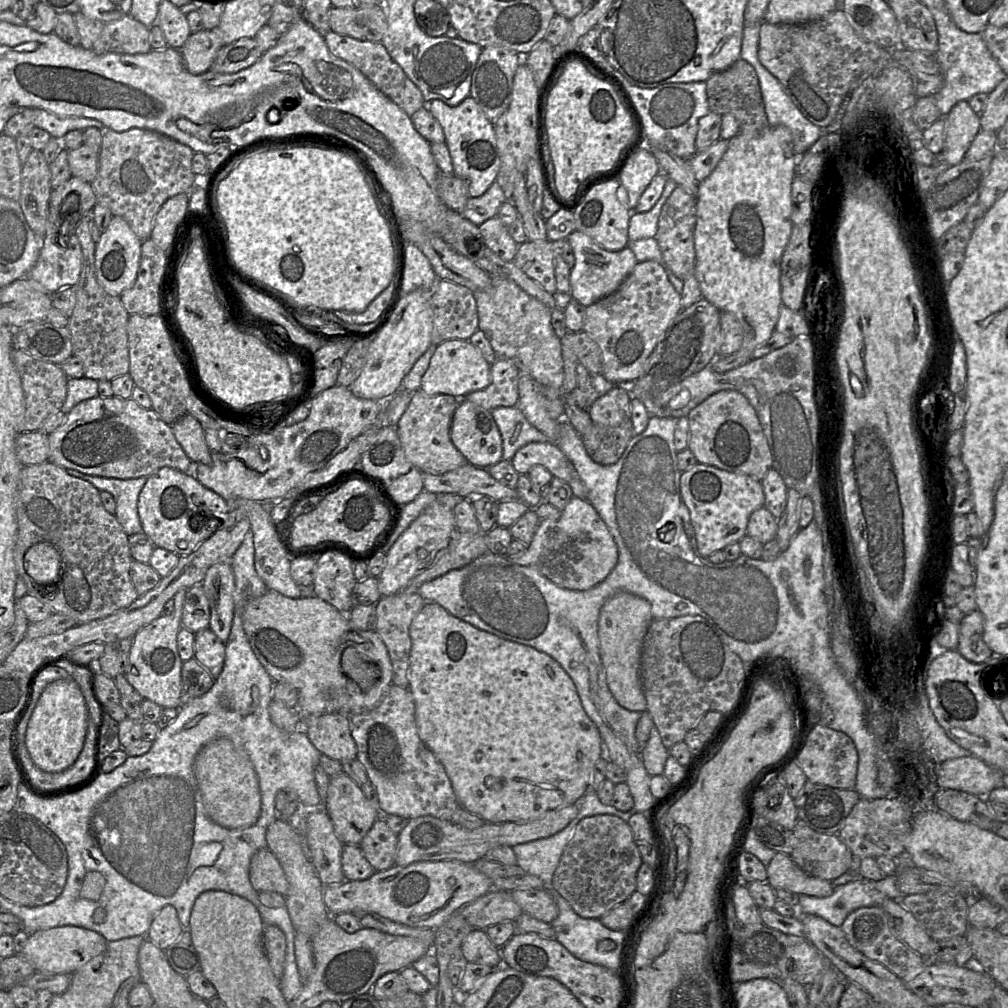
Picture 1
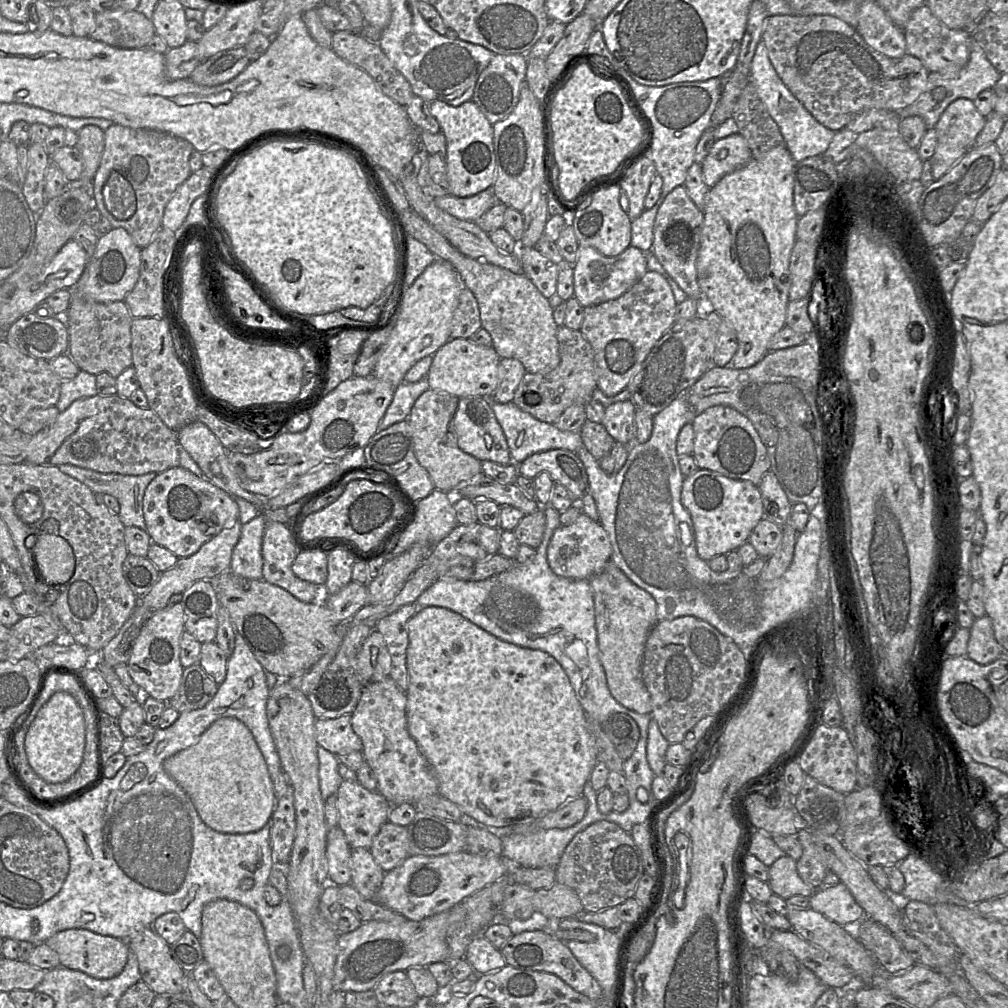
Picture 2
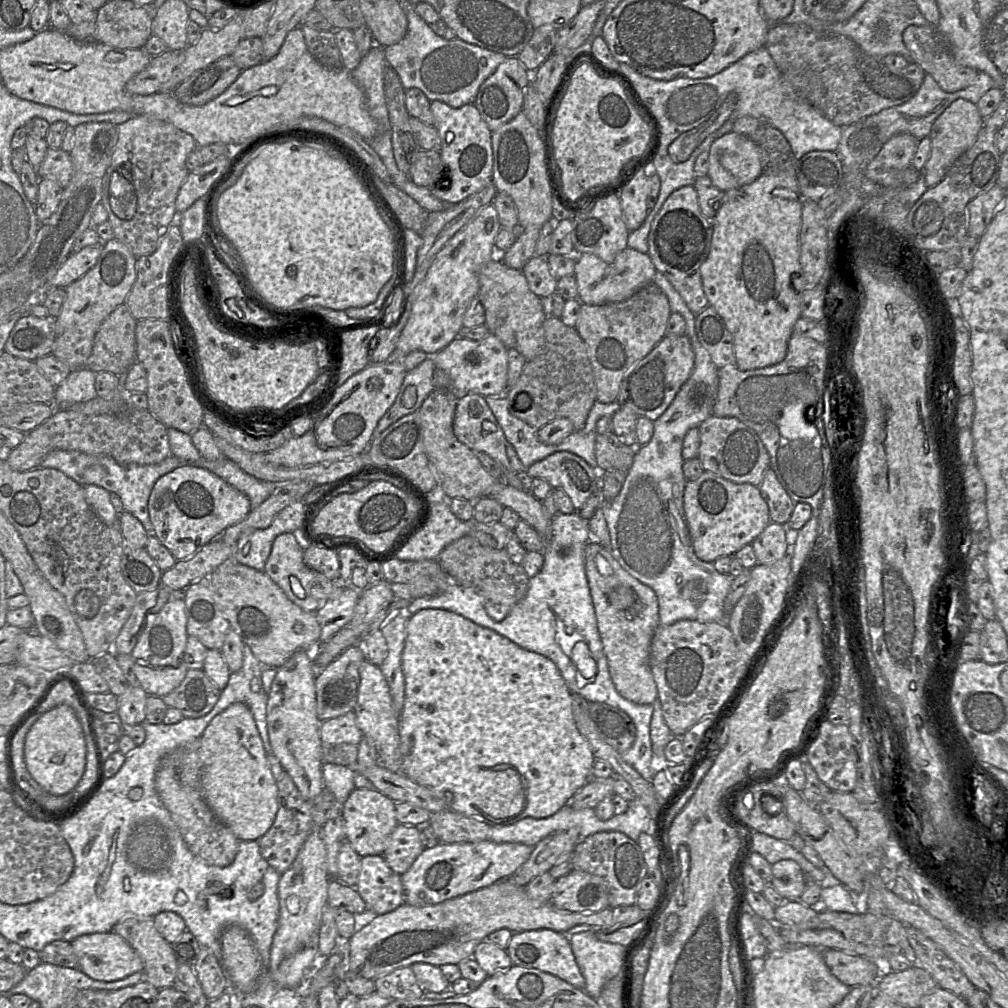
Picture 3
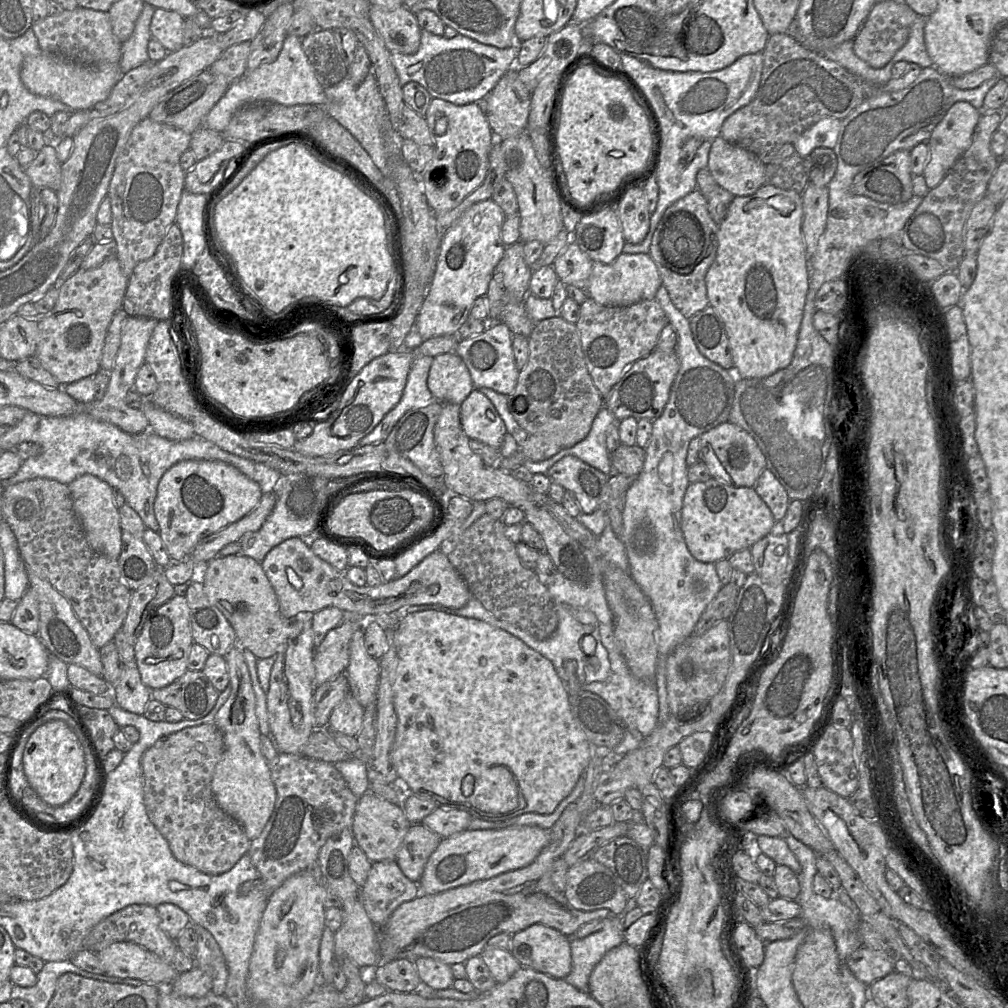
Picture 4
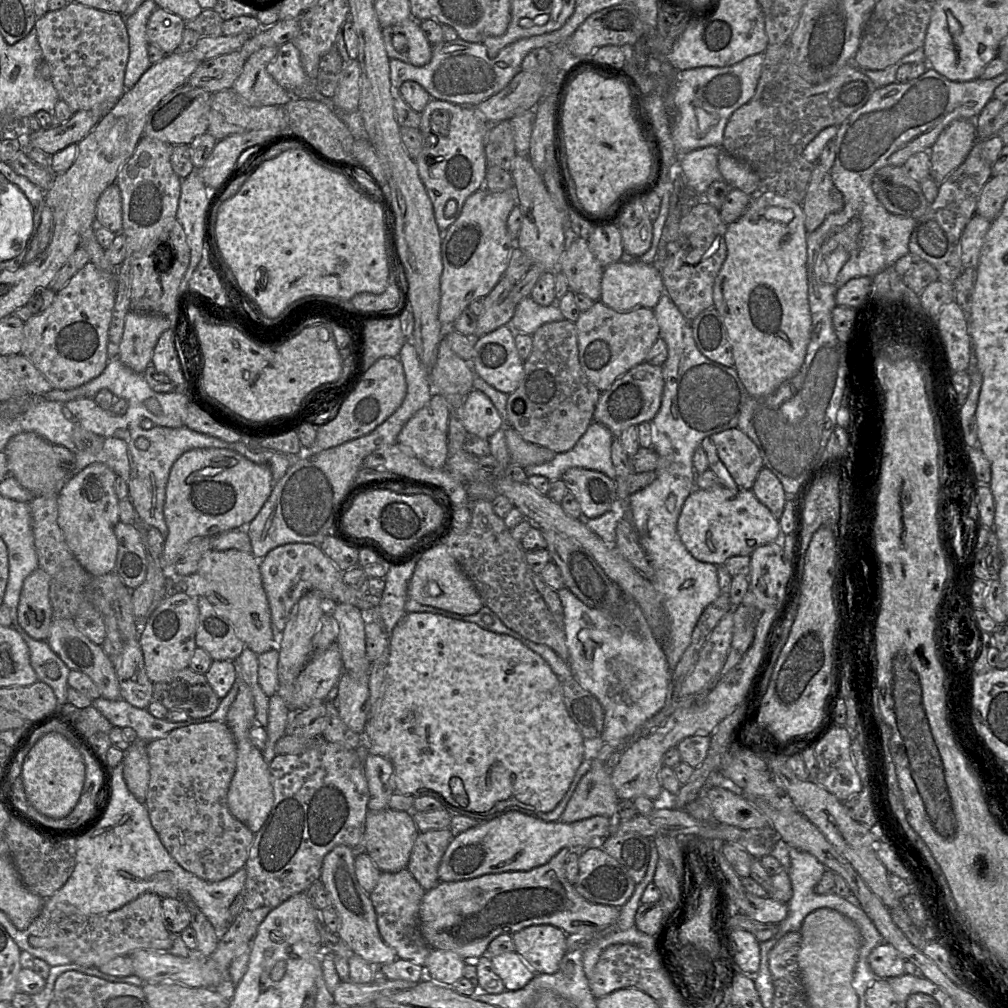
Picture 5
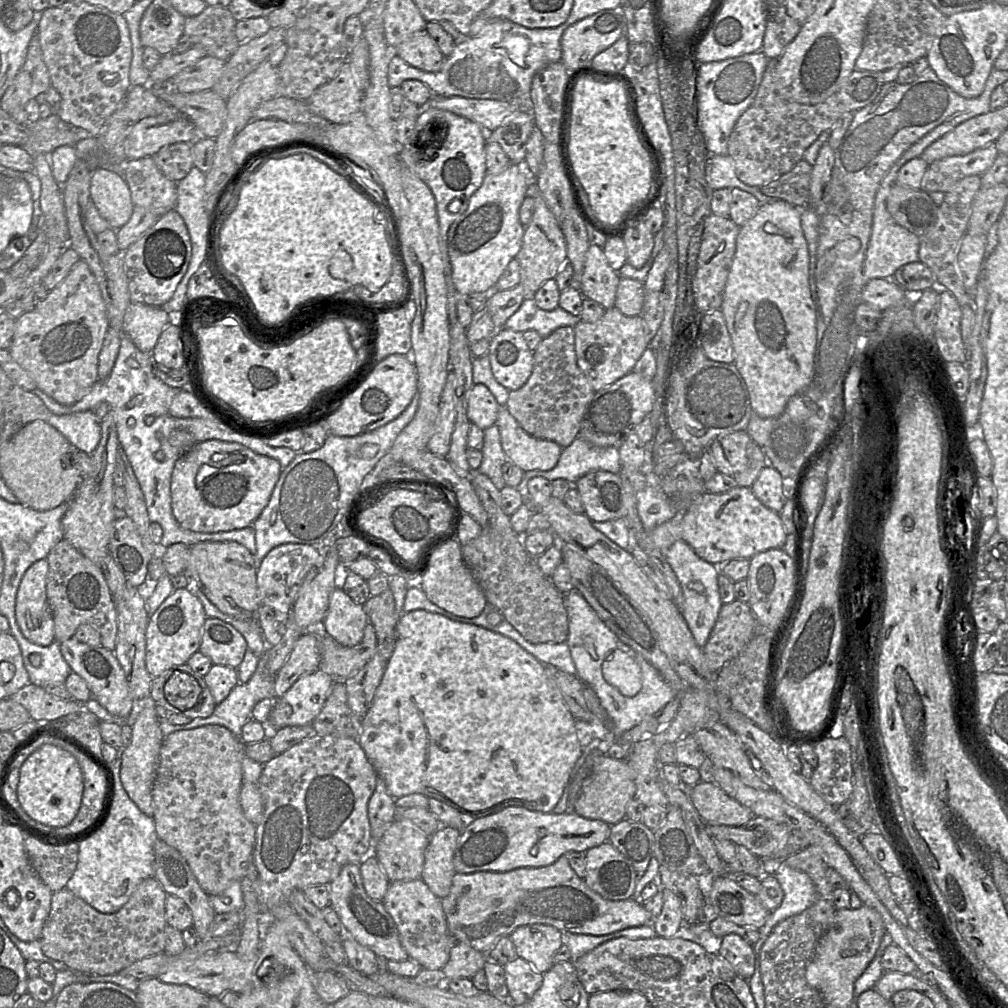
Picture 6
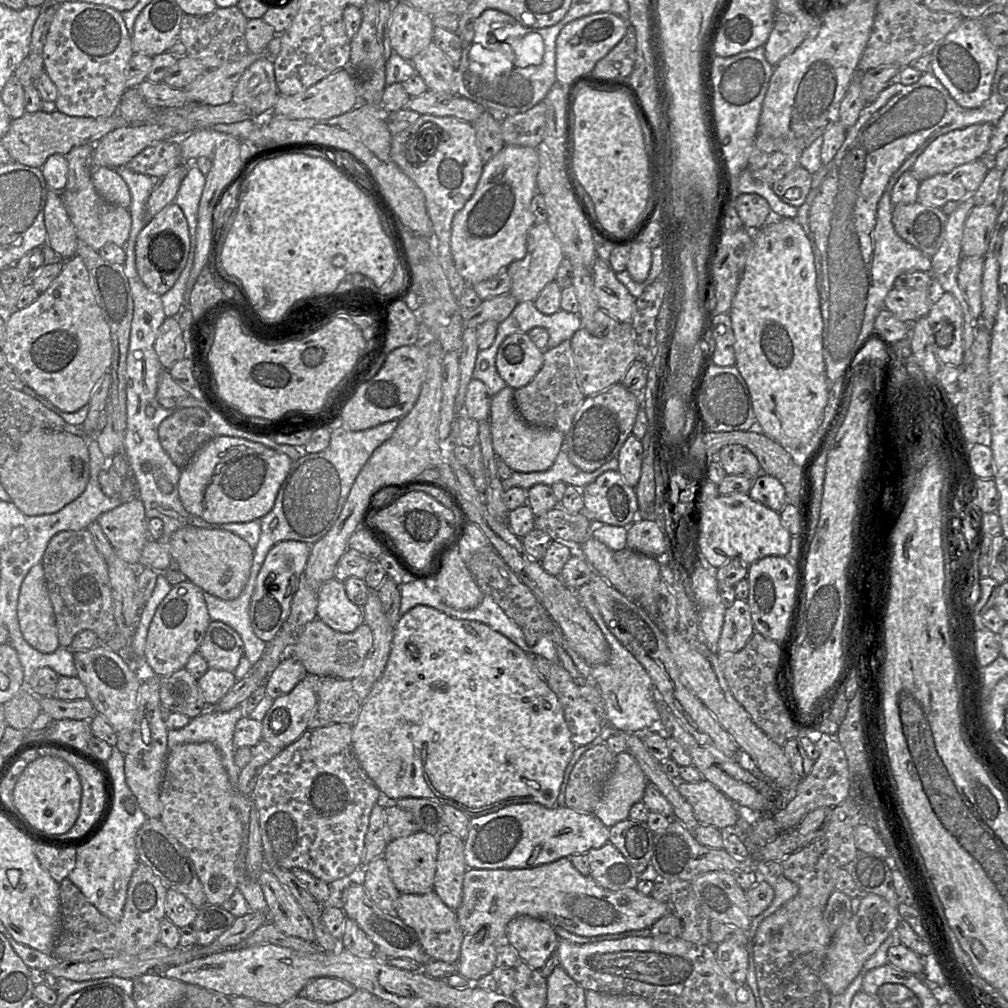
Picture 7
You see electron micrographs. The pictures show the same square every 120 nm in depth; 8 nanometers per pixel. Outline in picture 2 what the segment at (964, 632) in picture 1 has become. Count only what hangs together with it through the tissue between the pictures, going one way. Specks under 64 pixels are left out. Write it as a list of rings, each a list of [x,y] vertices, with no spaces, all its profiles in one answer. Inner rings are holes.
[[[988,615],[976,618],[970,628],[966,655],[981,665],[987,665],[1001,656],[1001,648]]]

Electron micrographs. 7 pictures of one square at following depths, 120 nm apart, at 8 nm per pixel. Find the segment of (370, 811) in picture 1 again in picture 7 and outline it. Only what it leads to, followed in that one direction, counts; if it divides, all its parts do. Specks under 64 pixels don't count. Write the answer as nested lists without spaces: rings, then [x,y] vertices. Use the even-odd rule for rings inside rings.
[[[421,830],[408,836],[390,839],[382,857],[387,863],[395,887],[401,893],[426,894],[434,891],[437,854],[438,837]]]

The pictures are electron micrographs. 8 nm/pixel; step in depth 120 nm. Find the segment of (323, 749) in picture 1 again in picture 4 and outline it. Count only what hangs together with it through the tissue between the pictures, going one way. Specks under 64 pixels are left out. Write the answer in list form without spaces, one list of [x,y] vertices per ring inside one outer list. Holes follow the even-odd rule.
[[[349,693],[343,701],[333,709],[326,728],[334,732],[356,737],[362,728],[364,709],[365,708]]]

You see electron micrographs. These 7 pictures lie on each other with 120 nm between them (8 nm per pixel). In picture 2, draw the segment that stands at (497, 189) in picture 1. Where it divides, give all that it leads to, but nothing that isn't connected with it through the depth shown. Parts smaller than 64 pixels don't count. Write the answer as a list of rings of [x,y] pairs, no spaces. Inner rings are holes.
[[[492,188],[483,190],[474,196],[445,195],[434,198],[435,204],[440,209],[459,219],[470,221],[477,221],[496,201]]]

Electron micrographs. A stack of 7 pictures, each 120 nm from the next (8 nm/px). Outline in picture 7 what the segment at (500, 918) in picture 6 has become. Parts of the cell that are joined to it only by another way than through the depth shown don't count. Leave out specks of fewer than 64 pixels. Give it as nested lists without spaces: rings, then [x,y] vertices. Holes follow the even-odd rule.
[[[562,857],[532,868],[468,868],[463,879],[462,902],[455,912],[466,934],[476,934],[480,930],[485,930],[483,943],[500,944],[505,941],[508,923],[521,915],[545,920],[553,927],[559,926],[573,934],[590,937],[650,928],[670,911],[670,903],[659,902],[650,895],[643,895],[636,888],[617,891],[603,888],[590,875],[583,876],[568,857]]]

